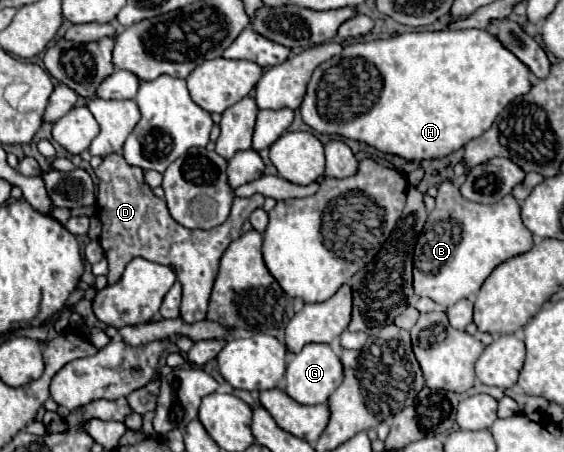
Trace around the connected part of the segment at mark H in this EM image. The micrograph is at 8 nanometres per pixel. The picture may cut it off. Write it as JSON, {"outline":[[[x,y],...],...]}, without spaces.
{"outline":[[[441,30],[441,32],[411,32],[411,34],[399,34],[387,40],[375,40],[375,42],[359,42],[359,44],[351,44],[345,46],[343,52],[339,56],[333,56],[331,60],[319,64],[307,84],[307,94],[303,98],[303,104],[299,108],[301,118],[307,126],[311,126],[315,132],[319,134],[327,134],[327,136],[343,136],[343,138],[351,138],[357,142],[365,142],[385,154],[395,154],[401,156],[403,160],[409,162],[423,162],[423,160],[437,160],[437,158],[445,158],[453,152],[457,152],[459,148],[463,148],[469,140],[481,136],[483,132],[487,132],[491,128],[491,124],[495,122],[495,118],[501,114],[501,110],[517,96],[527,94],[531,88],[531,80],[529,80],[531,72],[527,70],[527,66],[523,62],[519,62],[507,48],[501,46],[501,42],[487,30]]]}

